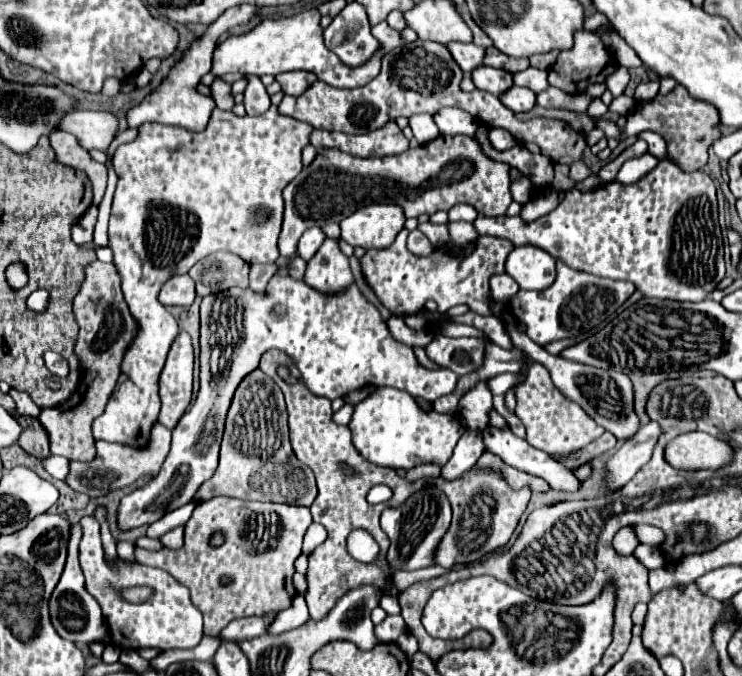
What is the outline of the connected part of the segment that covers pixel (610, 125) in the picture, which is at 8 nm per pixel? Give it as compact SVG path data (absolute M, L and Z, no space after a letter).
M677 85L667 95L657 95L651 101L639 101L635 105L635 109L627 115L627 125L625 125L623 133L619 133L617 125L607 119L599 119L597 127L603 129L607 137L615 137L617 141L631 137L633 129L655 131L667 143L667 159L673 161L681 171L693 173L693 171L699 171L707 163L709 147L721 137L719 123L721 123L719 113L717 113L717 109L713 109L713 105L705 105L705 101L693 101L693 97L689 97L689 93L685 93L685 87Z

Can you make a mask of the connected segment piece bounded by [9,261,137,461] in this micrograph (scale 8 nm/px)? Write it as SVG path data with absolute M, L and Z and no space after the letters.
M93 261L85 267L85 279L73 299L73 313L79 323L79 335L73 351L83 367L81 385L77 387L77 391L63 405L49 409L39 409L33 399L23 391L11 389L9 395L17 403L17 415L39 415L37 419L49 435L49 447L53 455L61 455L69 461L91 461L95 457L95 439L91 435L91 423L103 413L121 373L123 353L127 351L131 339L137 333L137 323L133 321L129 307L121 295L121 277L113 263Z

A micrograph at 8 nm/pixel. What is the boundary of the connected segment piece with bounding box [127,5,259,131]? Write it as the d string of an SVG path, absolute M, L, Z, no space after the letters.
M237 5L237 7L231 7L227 9L209 29L207 33L195 41L189 51L185 53L185 57L173 67L173 71L169 73L169 77L163 81L163 85L153 93L149 95L141 105L133 107L129 113L127 113L127 121L129 121L129 127L139 127L143 125L145 121L159 121L159 123L165 123L165 125L177 125L177 127L185 127L189 131L203 131L207 121L209 121L209 115L215 107L215 101L211 97L205 97L205 95L199 95L197 93L197 83L199 79L209 73L211 69L211 63L213 63L213 49L215 49L215 41L219 39L219 35L223 35L227 29L235 27L235 25L241 25L241 23L247 23L255 13L257 13L259 7L255 5Z

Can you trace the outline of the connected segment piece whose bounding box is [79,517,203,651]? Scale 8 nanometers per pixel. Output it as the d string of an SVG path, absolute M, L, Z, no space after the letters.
M83 517L81 527L83 527L83 539L79 545L79 561L85 573L85 585L87 591L99 601L103 609L113 645L119 649L157 647L161 651L195 647L203 637L203 619L201 611L189 599L189 589L179 581L175 581L167 571L157 569L157 587L153 589L153 597L149 597L145 603L125 601L115 589L111 589L111 567L105 565L99 521L95 517Z

